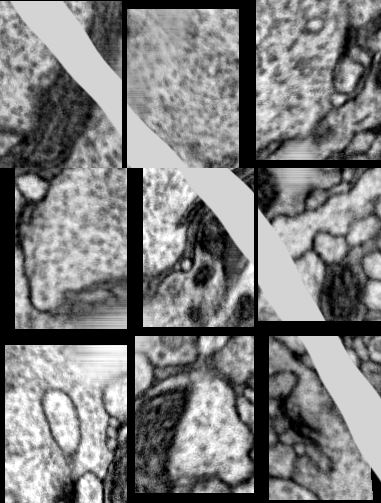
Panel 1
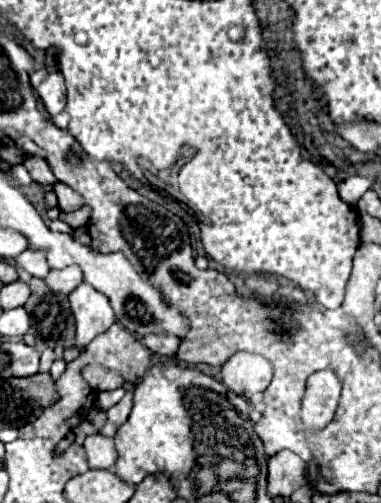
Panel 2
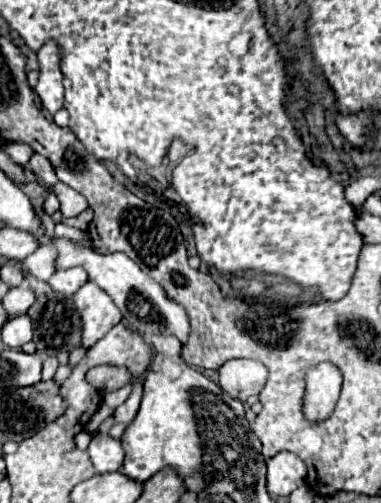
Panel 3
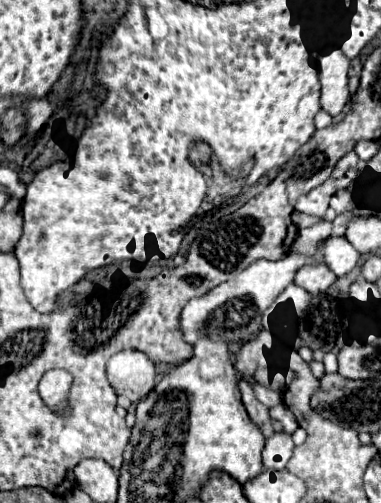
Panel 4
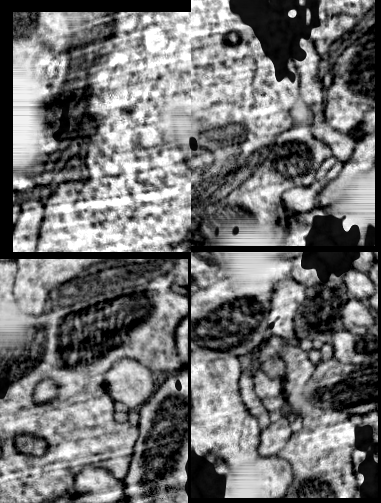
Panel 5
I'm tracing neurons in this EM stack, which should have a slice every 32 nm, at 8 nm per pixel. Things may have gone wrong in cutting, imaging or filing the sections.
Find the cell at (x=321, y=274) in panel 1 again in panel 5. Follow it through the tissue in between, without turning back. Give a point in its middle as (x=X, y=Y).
(x=288, y=295)

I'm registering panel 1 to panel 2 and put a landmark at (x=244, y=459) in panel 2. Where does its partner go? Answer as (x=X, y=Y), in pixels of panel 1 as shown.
(x=121, y=488)

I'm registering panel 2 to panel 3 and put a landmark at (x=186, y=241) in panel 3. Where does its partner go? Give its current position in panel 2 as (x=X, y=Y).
(x=195, y=243)

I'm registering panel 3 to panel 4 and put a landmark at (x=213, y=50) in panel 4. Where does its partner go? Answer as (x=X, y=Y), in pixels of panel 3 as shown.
(x=172, y=41)

